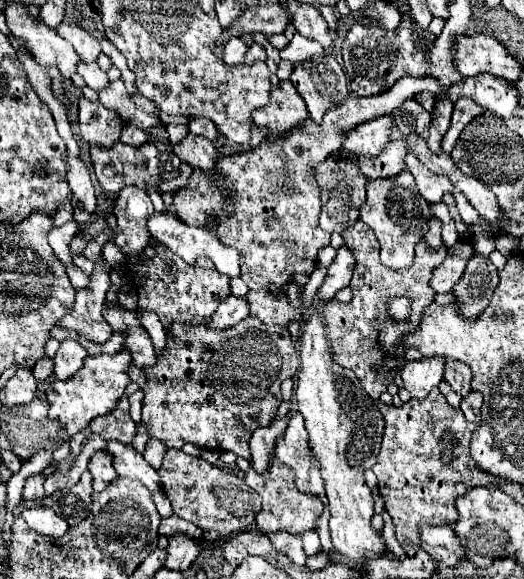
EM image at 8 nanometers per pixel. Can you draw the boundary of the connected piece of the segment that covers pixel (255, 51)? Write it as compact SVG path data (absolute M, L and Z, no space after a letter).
M254 43L250 49L248 49L248 53L246 53L246 57L244 57L242 65L252 65L254 61L266 61L264 47L260 47L260 45L256 45L256 43Z

